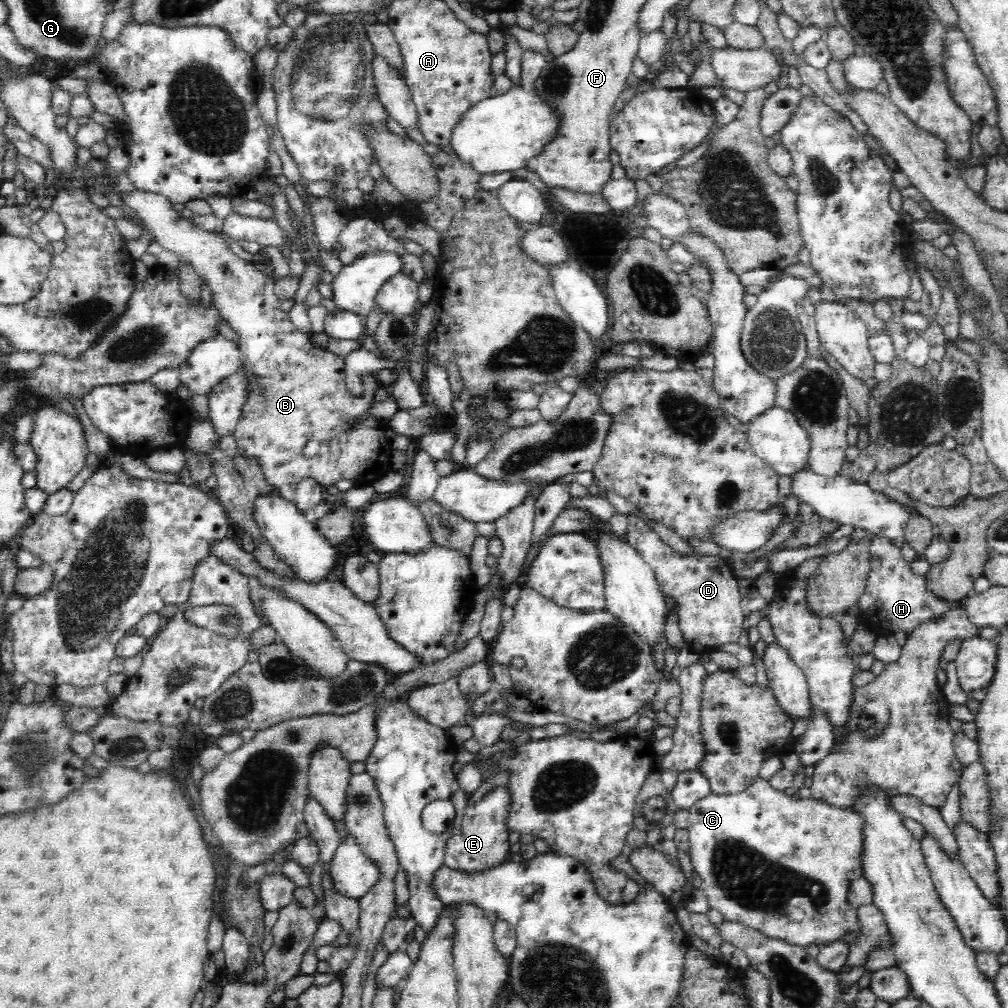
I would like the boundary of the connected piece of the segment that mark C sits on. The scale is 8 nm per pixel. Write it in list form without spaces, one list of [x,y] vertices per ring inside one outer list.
[[[756,775],[751,783],[740,792],[735,793],[710,793],[708,796],[698,800],[689,809],[687,828],[689,832],[688,858],[696,872],[702,878],[701,889],[706,893],[708,902],[712,908],[719,910],[726,922],[735,922],[756,929],[770,938],[786,940],[791,944],[807,948],[810,944],[816,946],[832,944],[842,941],[845,934],[857,931],[857,907],[847,901],[847,892],[853,880],[863,876],[861,865],[861,816],[856,814],[851,807],[848,809],[836,808],[815,798],[792,798],[775,789],[769,780],[764,780]]]

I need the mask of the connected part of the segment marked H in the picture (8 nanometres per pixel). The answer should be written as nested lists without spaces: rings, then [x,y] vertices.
[[[875,536],[869,548],[872,570],[868,576],[866,590],[859,599],[862,613],[866,614],[866,620],[870,622],[868,624],[878,624],[878,628],[884,628],[893,634],[902,631],[907,635],[916,628],[916,625],[940,618],[942,614],[948,612],[948,602],[934,597],[934,594],[925,587],[924,577],[916,576],[911,571],[910,563],[902,557],[902,551],[889,539]]]

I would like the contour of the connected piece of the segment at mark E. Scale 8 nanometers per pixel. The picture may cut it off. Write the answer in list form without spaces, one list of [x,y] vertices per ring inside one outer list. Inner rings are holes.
[[[496,787],[484,797],[468,805],[460,828],[447,840],[444,864],[452,869],[472,872],[503,863],[510,856],[509,829],[503,821],[509,807],[509,796],[505,787]]]

